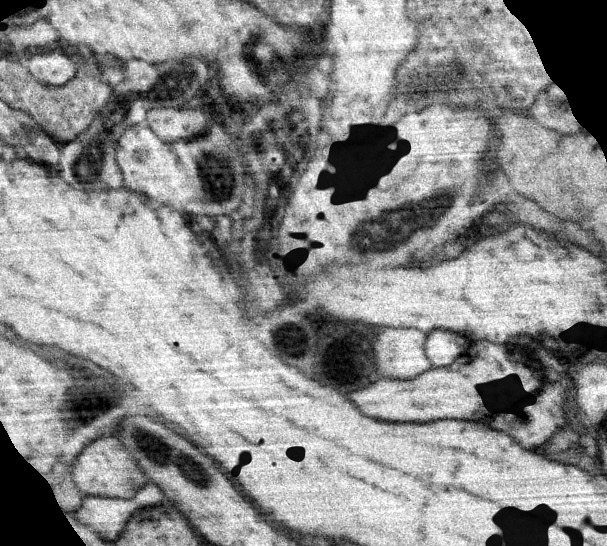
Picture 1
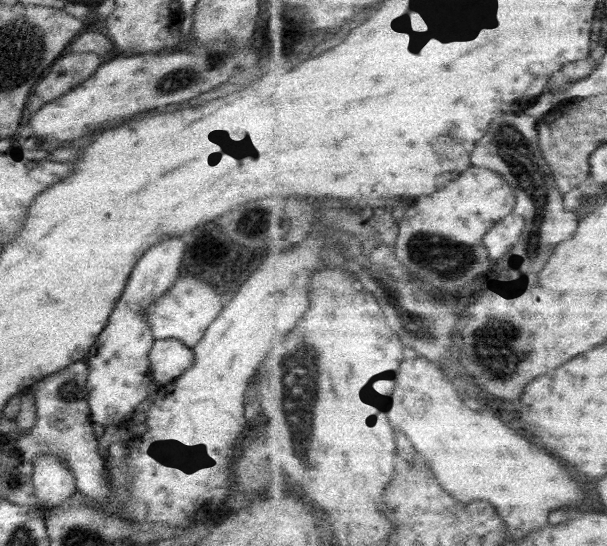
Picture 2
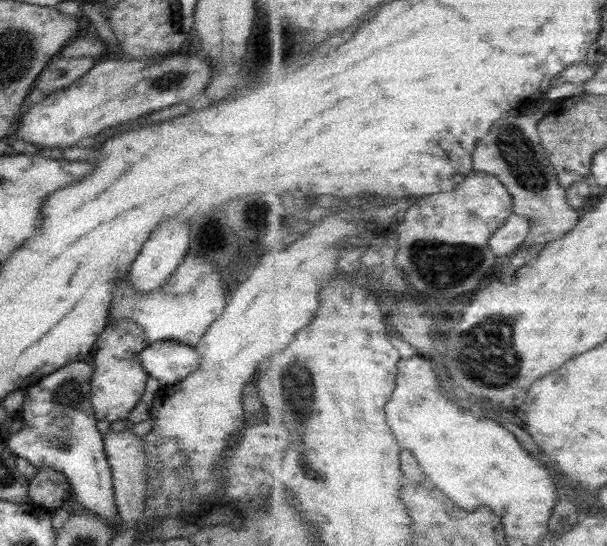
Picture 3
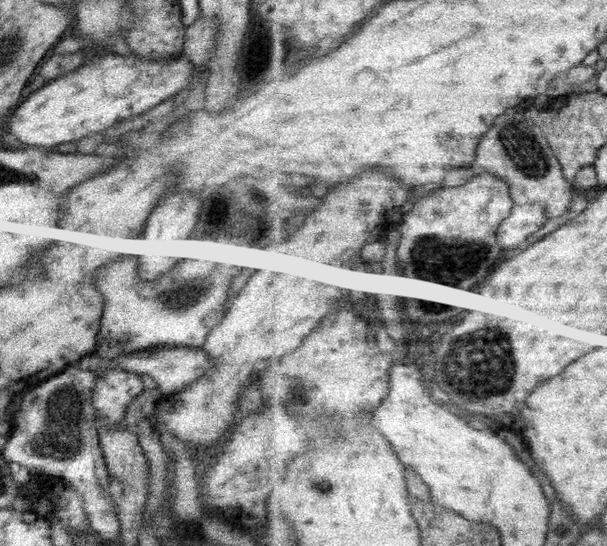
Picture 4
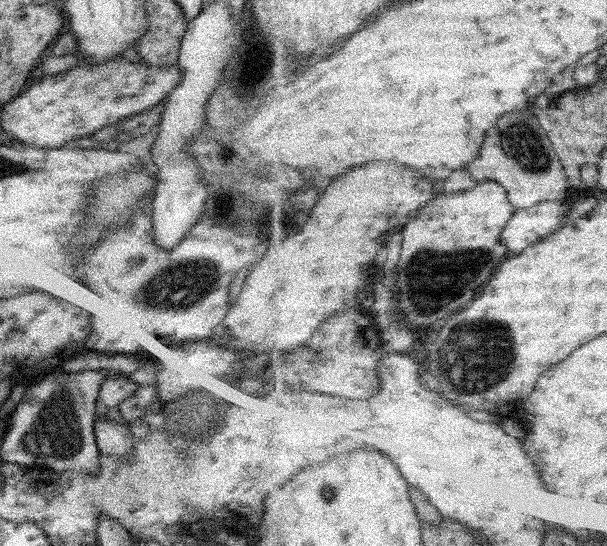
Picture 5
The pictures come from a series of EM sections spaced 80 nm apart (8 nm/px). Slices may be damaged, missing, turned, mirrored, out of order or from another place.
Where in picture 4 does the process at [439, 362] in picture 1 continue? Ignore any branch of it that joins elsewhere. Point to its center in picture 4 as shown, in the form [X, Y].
[172, 369]

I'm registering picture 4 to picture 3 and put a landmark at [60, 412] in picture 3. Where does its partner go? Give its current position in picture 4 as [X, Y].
[58, 419]

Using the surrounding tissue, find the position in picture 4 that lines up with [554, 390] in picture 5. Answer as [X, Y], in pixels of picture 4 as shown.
[548, 407]

